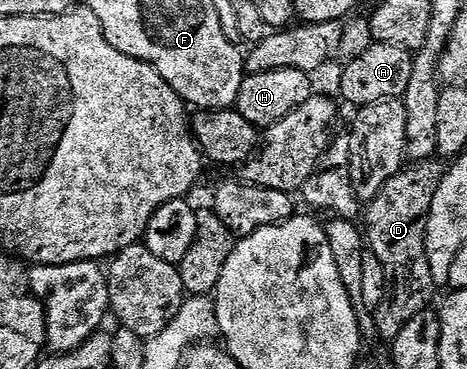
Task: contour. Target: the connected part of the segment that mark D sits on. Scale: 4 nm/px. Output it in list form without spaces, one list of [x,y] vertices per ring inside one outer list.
[[[442,160],[416,161],[400,169],[381,191],[371,201],[366,202],[365,217],[365,245],[377,259],[381,259],[381,267],[385,267],[385,299],[373,311],[375,314],[375,328],[378,336],[384,337],[387,343],[395,341],[401,335],[401,327],[413,319],[413,315],[421,315],[432,304],[431,296],[435,293],[437,282],[433,271],[429,267],[427,254],[427,217],[437,195],[437,187],[441,187],[441,179],[447,174],[448,166]]]

